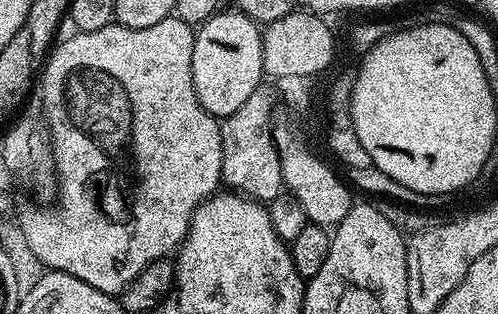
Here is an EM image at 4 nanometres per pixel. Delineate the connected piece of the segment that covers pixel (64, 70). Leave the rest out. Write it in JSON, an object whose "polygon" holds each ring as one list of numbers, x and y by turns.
{"polygon":[[174,16,159,20,159,24,154,24,151,28,123,28,114,24,99,28,99,32,73,32,70,33,70,38,62,37,52,47,39,78,39,90,41,86,41,102,45,105,45,118,49,121,47,134,51,139,51,158,55,163,55,174,57,170,61,177,61,207,58,210,44,210,41,206,29,206,19,214,23,236,27,236,27,245,50,271,62,270,64,274,83,280,83,284,91,284,91,288,99,292,120,295,121,291,127,288,127,284,131,284,131,280,135,280,135,276,139,276,139,272,143,272,143,268,151,264,151,260,159,260,176,251,187,236,195,208,199,208,199,204,203,204,212,194,218,193,222,185,221,122,207,113,203,104,199,104,199,96,195,96,195,84,191,76,194,33,194,27]]}

